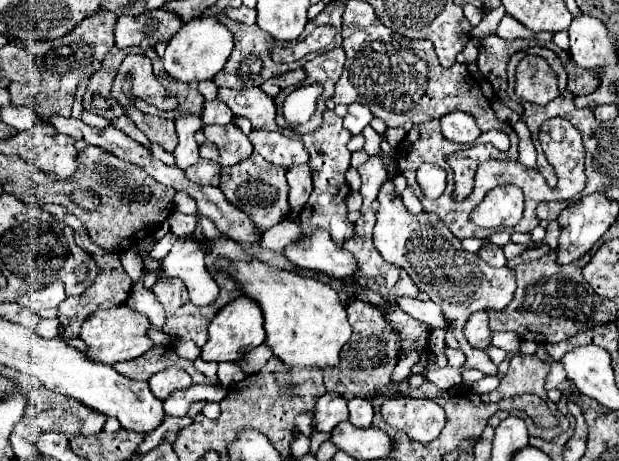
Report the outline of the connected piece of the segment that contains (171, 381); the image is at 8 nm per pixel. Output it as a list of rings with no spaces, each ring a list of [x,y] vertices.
[[[168,368],[164,372],[158,372],[156,376],[152,376],[152,380],[148,380],[150,390],[156,398],[164,400],[172,390],[176,388],[186,388],[192,384],[192,378],[186,370],[182,368]]]

